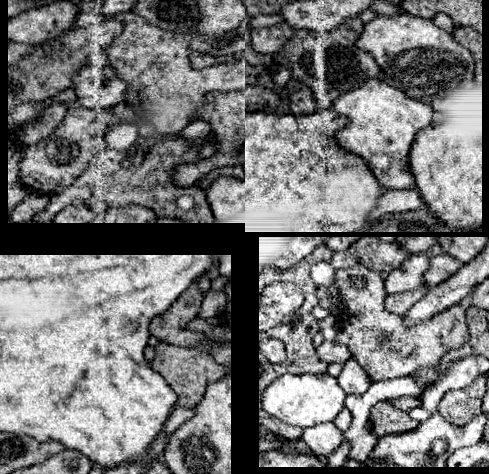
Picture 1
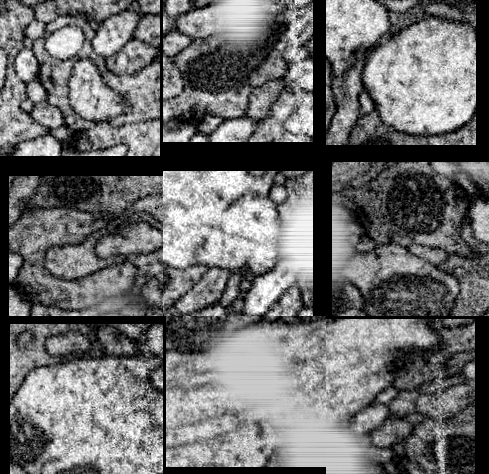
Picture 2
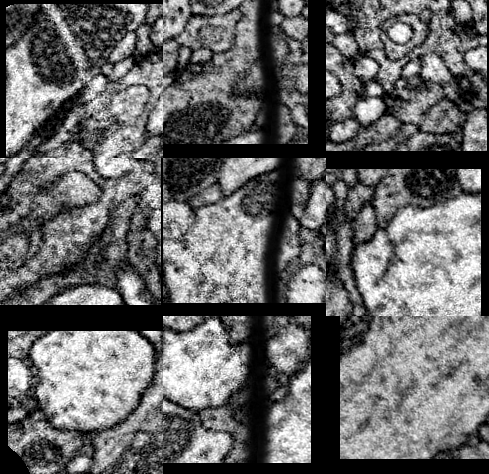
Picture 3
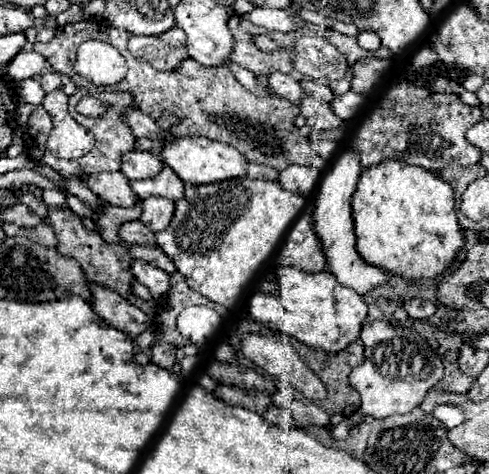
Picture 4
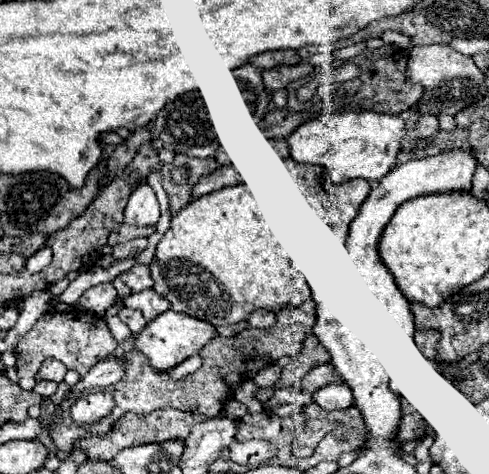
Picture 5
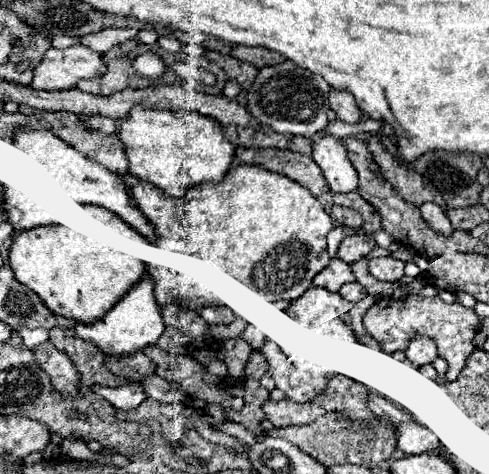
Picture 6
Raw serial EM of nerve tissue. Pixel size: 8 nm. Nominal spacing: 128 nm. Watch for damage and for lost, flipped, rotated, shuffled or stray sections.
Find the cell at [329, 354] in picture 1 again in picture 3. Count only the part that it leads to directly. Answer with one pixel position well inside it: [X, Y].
[298, 29]

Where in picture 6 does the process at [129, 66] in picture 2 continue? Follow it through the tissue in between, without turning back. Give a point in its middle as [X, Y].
[353, 292]

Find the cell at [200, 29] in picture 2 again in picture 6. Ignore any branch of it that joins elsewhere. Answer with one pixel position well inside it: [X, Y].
[301, 367]

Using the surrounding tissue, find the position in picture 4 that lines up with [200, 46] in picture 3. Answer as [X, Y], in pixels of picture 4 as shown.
[183, 46]

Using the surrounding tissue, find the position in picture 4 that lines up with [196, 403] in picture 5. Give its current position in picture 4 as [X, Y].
[206, 86]

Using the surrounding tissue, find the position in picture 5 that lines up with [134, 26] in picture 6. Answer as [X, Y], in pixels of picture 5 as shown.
[384, 34]

